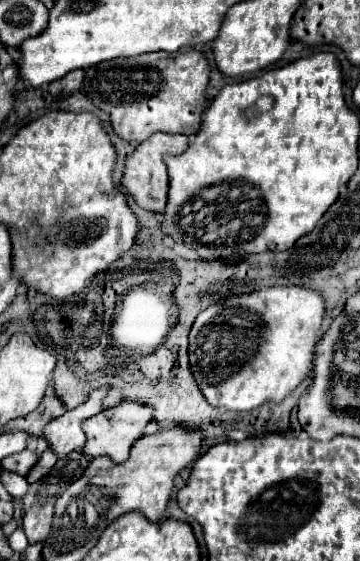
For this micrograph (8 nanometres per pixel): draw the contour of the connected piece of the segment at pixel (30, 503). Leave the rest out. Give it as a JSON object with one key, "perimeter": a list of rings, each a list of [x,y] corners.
{"perimeter":[[[74,451],[74,453],[66,455],[64,459],[60,459],[56,463],[56,467],[48,475],[44,475],[40,481],[36,481],[36,483],[30,485],[30,491],[24,497],[24,513],[22,513],[24,533],[26,533],[26,537],[28,537],[30,543],[38,543],[38,541],[46,539],[46,535],[50,533],[52,521],[54,521],[54,503],[56,503],[56,499],[62,495],[62,491],[72,481],[76,481],[78,477],[82,477],[82,473],[86,471],[86,469],[82,469],[84,463],[90,463],[90,457],[86,457],[82,451]]]}

